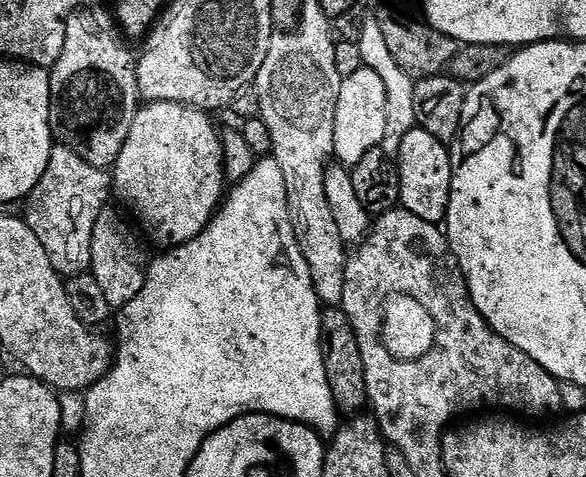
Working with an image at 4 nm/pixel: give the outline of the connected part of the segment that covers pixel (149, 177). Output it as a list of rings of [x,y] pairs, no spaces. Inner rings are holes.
[[[144,104],[113,166],[114,192],[139,216],[144,231],[163,245],[159,247],[184,245],[201,235],[225,200],[223,138],[207,117],[191,105]]]

